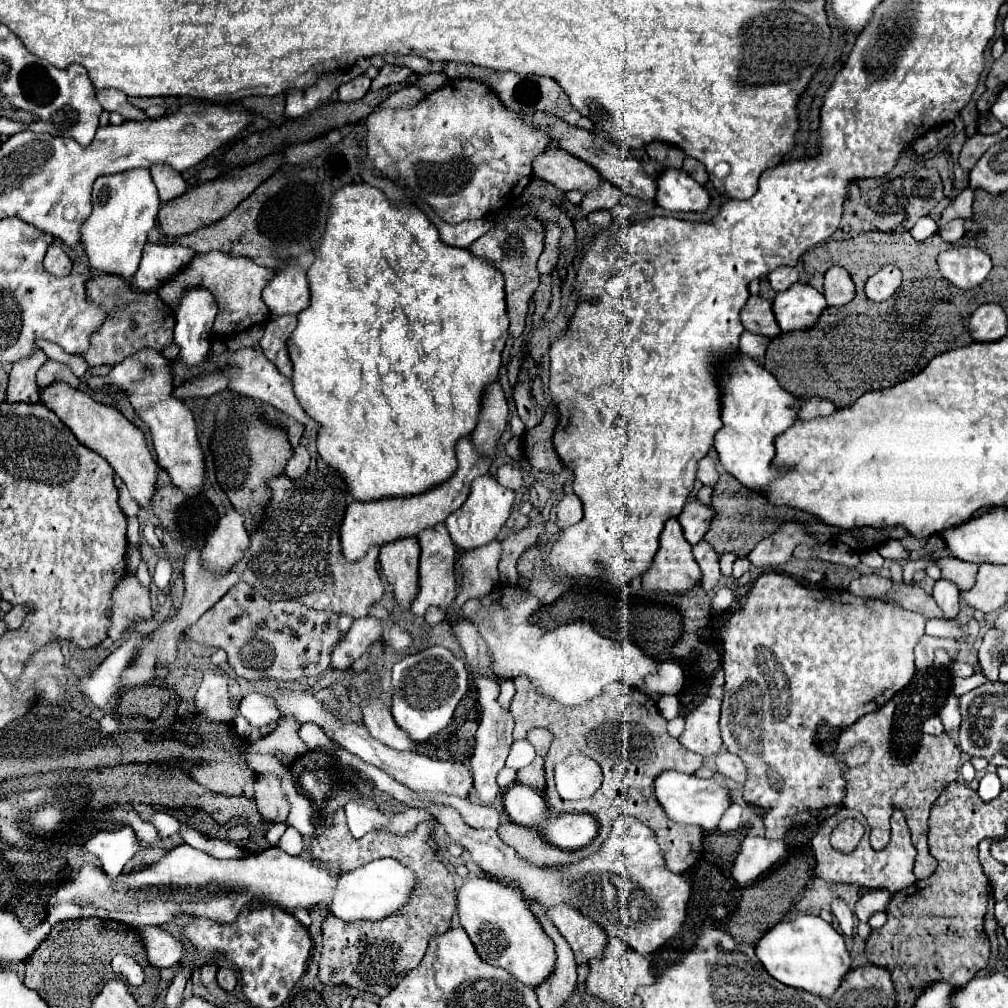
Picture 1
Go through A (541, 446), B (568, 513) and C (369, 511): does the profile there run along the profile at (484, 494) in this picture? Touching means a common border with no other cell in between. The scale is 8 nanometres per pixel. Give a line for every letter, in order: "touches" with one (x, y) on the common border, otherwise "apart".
A: apart
B: apart
C: touches (468, 495)

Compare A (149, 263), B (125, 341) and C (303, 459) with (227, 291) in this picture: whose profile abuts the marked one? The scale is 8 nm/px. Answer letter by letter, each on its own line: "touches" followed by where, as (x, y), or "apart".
A: touches (177, 272)
B: touches (164, 300)
C: apart

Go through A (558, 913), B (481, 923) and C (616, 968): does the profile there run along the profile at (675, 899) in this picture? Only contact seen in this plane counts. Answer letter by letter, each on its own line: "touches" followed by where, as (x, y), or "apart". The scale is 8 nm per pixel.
A: touches (583, 914)
B: touches (508, 885)
C: touches (624, 943)

